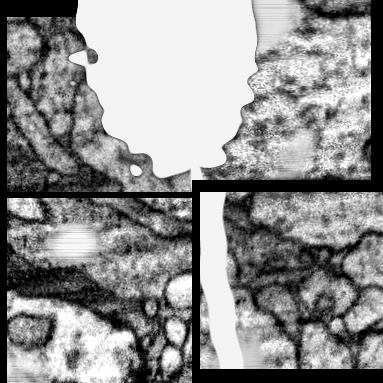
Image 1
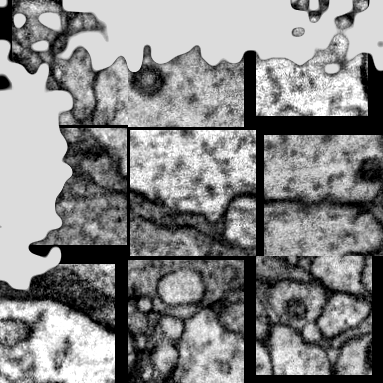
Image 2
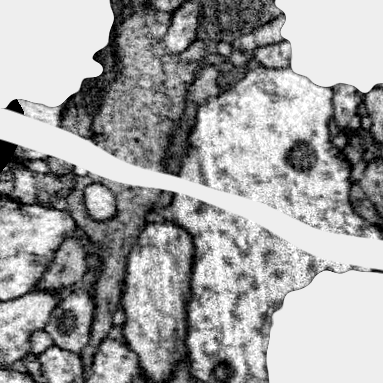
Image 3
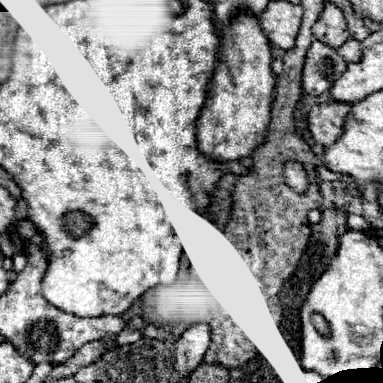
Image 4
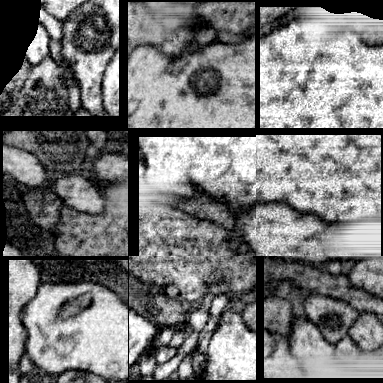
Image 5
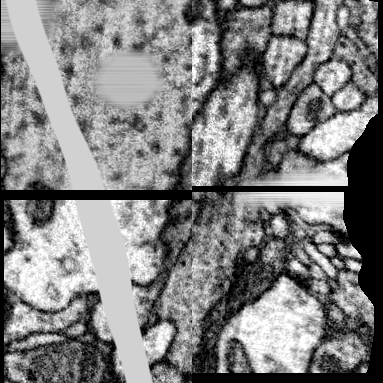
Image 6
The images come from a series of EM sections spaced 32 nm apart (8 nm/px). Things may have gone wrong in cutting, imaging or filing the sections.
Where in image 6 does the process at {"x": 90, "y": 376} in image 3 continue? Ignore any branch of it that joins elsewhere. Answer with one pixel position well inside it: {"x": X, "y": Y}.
{"x": 280, "y": 58}

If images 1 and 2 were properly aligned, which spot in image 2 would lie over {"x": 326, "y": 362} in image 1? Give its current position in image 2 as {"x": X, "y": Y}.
{"x": 302, "y": 368}

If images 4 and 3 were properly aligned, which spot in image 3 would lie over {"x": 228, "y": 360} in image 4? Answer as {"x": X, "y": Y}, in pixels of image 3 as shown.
{"x": 145, "y": 20}

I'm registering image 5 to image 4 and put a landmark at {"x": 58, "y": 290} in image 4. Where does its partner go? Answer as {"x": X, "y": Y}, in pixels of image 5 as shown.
{"x": 140, "y": 62}

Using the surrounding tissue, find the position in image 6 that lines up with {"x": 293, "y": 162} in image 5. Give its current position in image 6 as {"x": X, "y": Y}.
{"x": 152, "y": 114}

